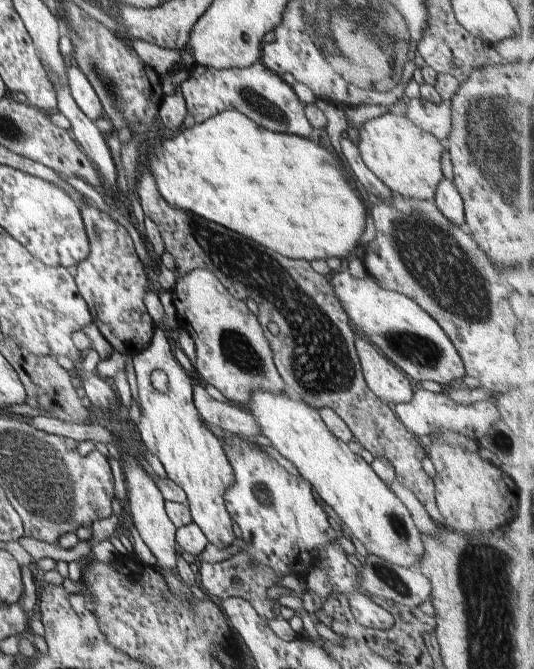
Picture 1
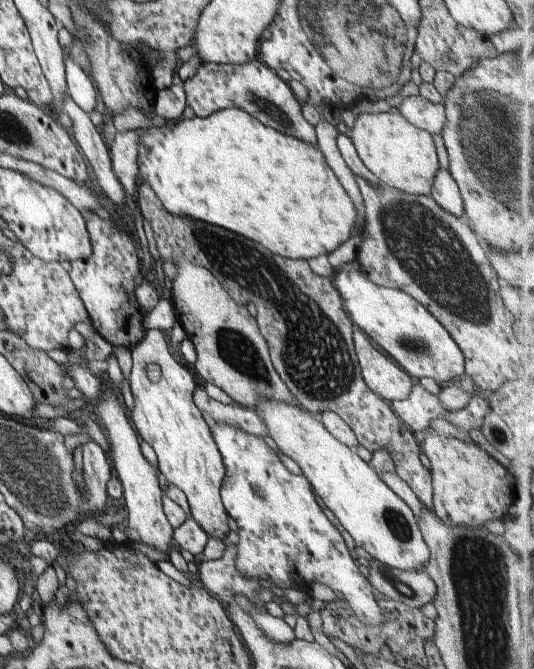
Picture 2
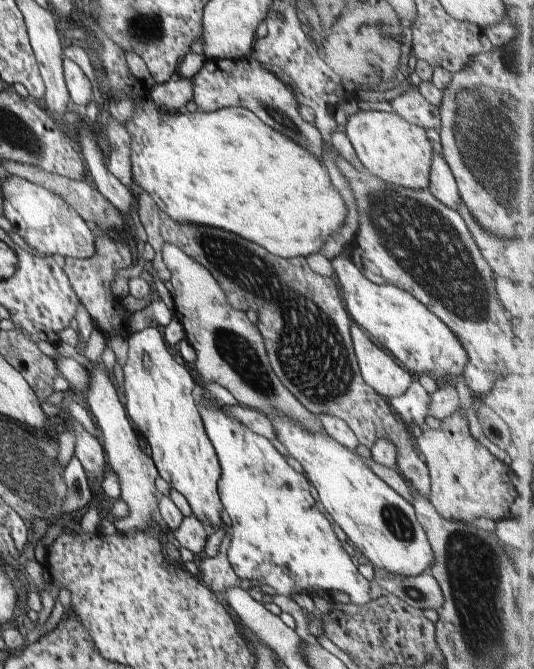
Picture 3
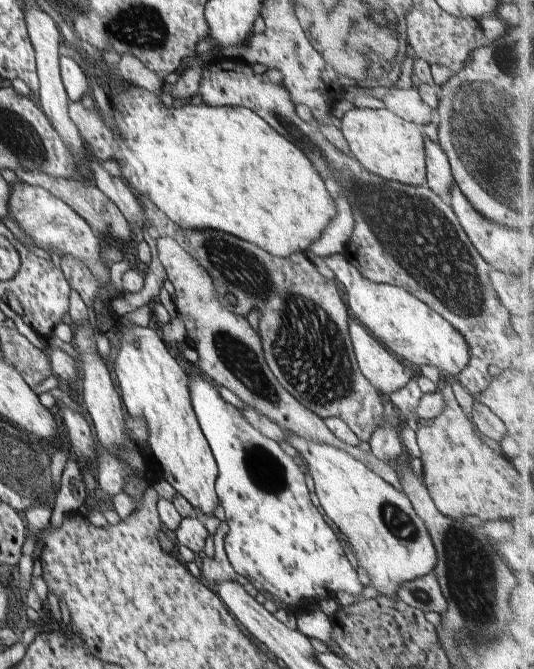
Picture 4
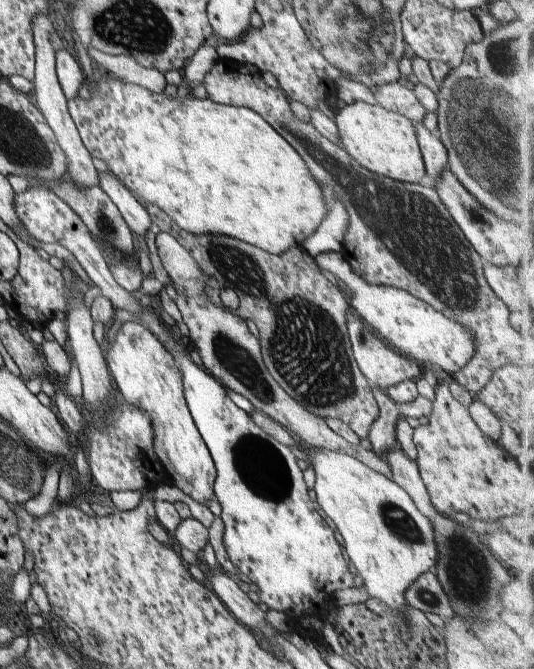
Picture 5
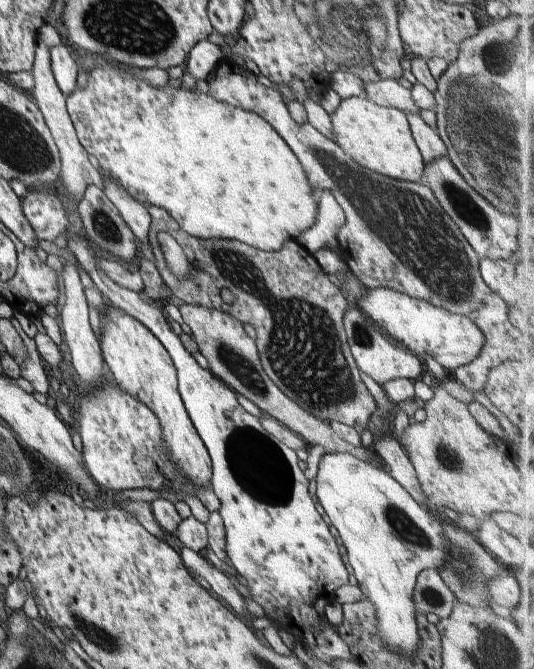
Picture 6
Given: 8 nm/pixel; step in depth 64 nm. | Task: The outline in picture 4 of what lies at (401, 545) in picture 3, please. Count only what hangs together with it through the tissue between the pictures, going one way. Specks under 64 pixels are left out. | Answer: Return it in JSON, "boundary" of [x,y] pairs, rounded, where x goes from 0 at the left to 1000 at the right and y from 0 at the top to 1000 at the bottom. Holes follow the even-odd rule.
{"boundary":[[[532,644],[534,659],[560,677],[560,683],[577,697],[577,706],[590,723],[597,755],[639,792],[642,804],[661,819],[663,843],[670,852],[685,852],[693,858],[695,871],[715,888],[743,888],[745,874],[796,858],[809,857],[818,842],[818,825],[794,779],[779,768],[768,746],[717,714],[700,709],[680,691],[665,686],[652,674],[633,668],[579,659],[547,644]]]}

